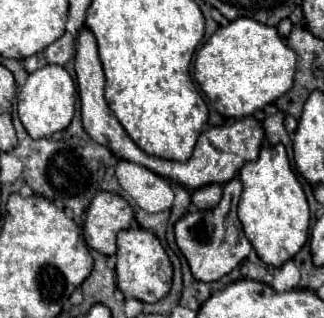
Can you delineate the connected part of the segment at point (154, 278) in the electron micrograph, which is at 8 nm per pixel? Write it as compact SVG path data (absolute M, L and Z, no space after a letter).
M130 228L118 232L116 240L116 284L122 290L124 298L136 298L140 302L158 302L170 290L172 282L172 264L160 244L160 240L144 230L144 228Z

